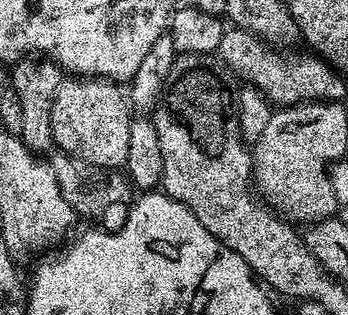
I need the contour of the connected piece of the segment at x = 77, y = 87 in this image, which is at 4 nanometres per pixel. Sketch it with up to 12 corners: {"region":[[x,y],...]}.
{"region":[[67,78],[49,118],[55,148],[122,169],[133,109],[118,83]]}

